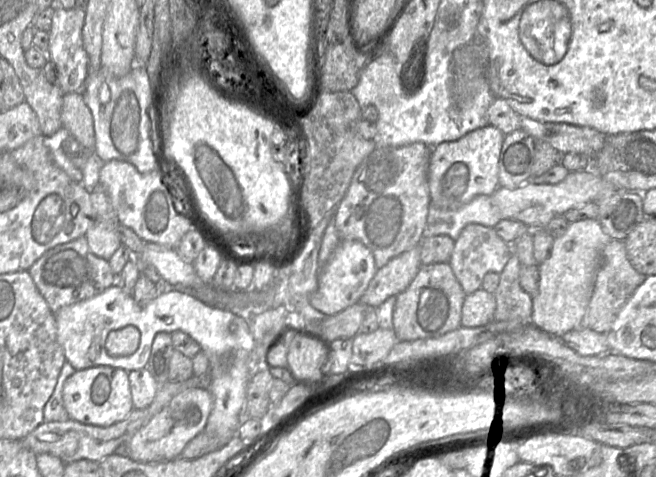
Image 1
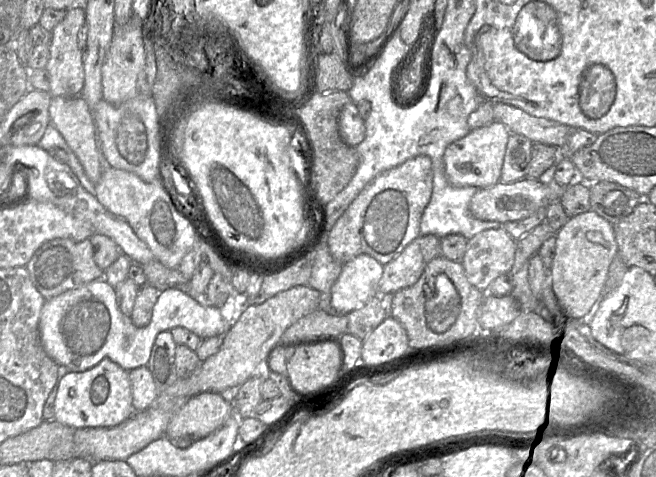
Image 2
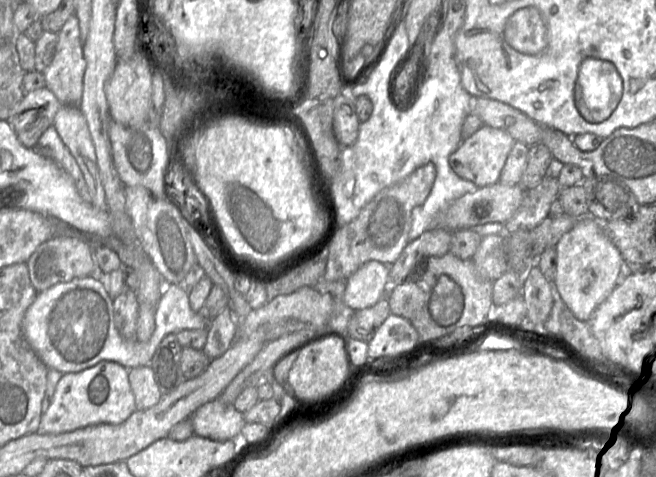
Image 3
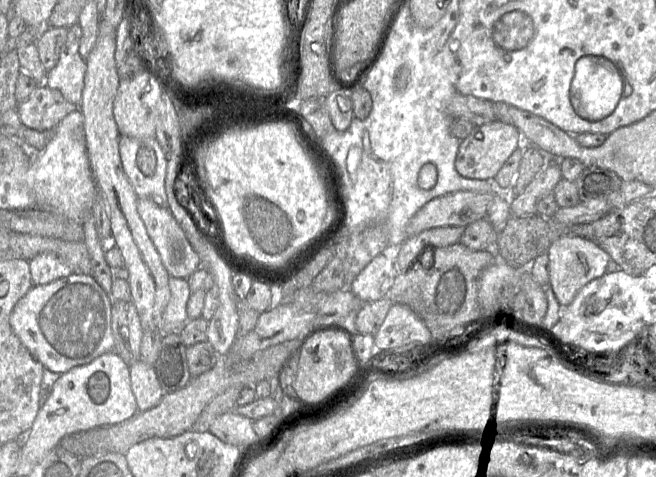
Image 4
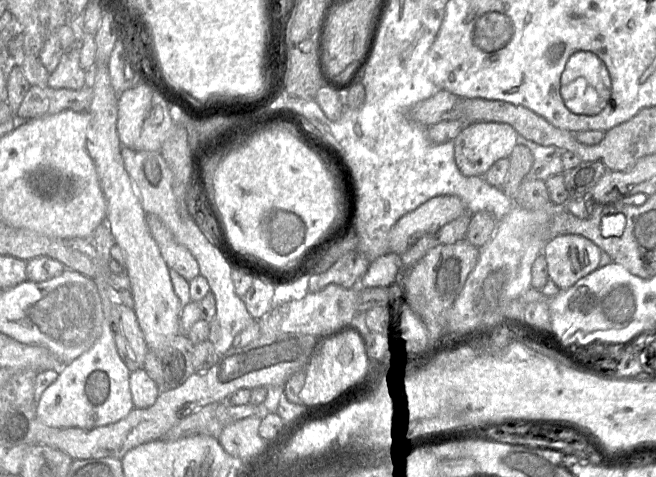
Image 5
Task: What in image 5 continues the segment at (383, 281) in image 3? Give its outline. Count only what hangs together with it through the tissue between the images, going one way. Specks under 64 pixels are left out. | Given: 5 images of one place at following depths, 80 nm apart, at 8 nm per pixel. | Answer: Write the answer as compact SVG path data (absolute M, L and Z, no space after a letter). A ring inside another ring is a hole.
M387 253L378 257L369 264L366 273L359 280L359 289L393 285L402 265L399 254Z

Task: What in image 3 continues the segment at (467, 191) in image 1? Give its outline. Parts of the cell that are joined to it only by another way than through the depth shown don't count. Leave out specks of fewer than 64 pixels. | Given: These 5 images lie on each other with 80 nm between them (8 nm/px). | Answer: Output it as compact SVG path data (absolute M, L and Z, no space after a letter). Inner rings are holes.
M482 125L474 134L463 139L458 148L449 156L452 170L462 179L473 182L477 187L499 182L500 173L515 140L506 131Z

